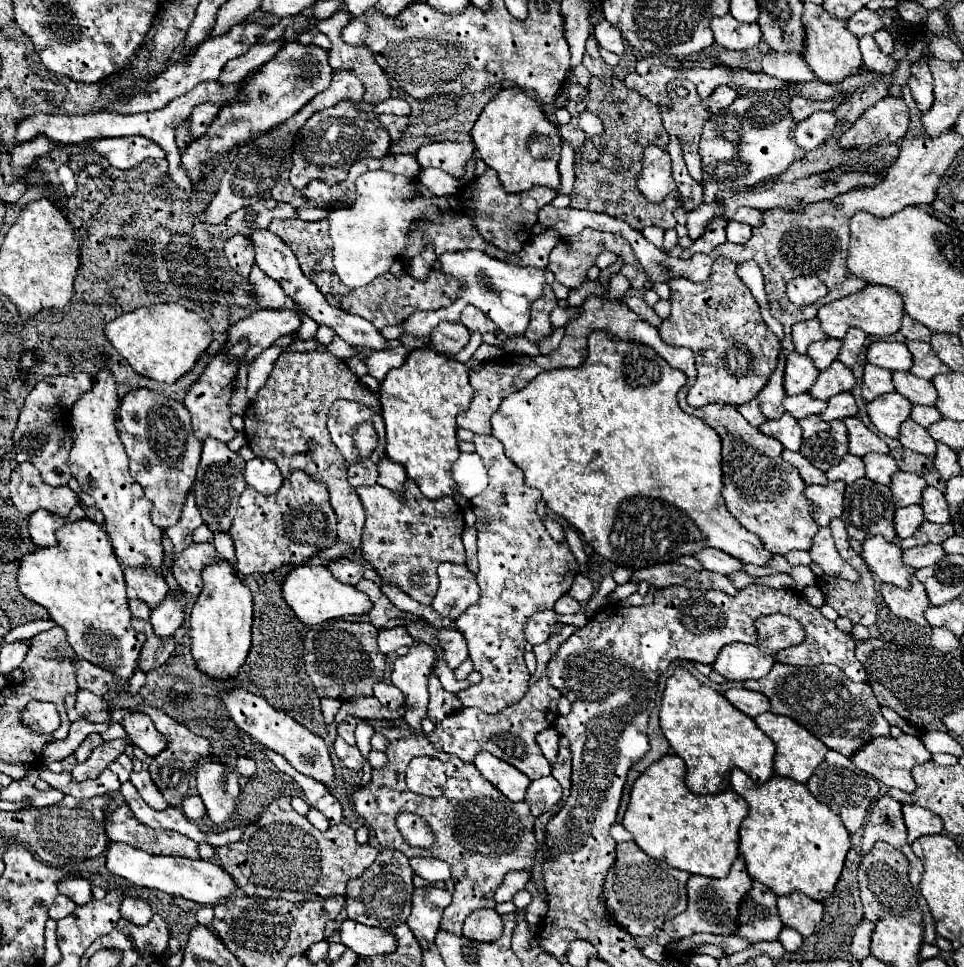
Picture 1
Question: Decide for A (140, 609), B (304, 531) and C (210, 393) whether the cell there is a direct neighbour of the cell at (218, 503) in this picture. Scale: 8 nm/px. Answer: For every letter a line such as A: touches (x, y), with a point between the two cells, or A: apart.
A: apart
B: touches (236, 508)
C: touches (215, 438)

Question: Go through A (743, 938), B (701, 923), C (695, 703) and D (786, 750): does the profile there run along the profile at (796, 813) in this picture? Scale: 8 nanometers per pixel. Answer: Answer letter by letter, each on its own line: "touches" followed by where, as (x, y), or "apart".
A: touches (767, 886)
B: touches (745, 868)
C: touches (748, 776)
D: touches (790, 778)

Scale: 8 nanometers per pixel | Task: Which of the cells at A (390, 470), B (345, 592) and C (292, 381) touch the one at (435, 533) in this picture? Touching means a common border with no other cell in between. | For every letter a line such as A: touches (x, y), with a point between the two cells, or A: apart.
A: touches (392, 489)
B: apart
C: touches (363, 525)

